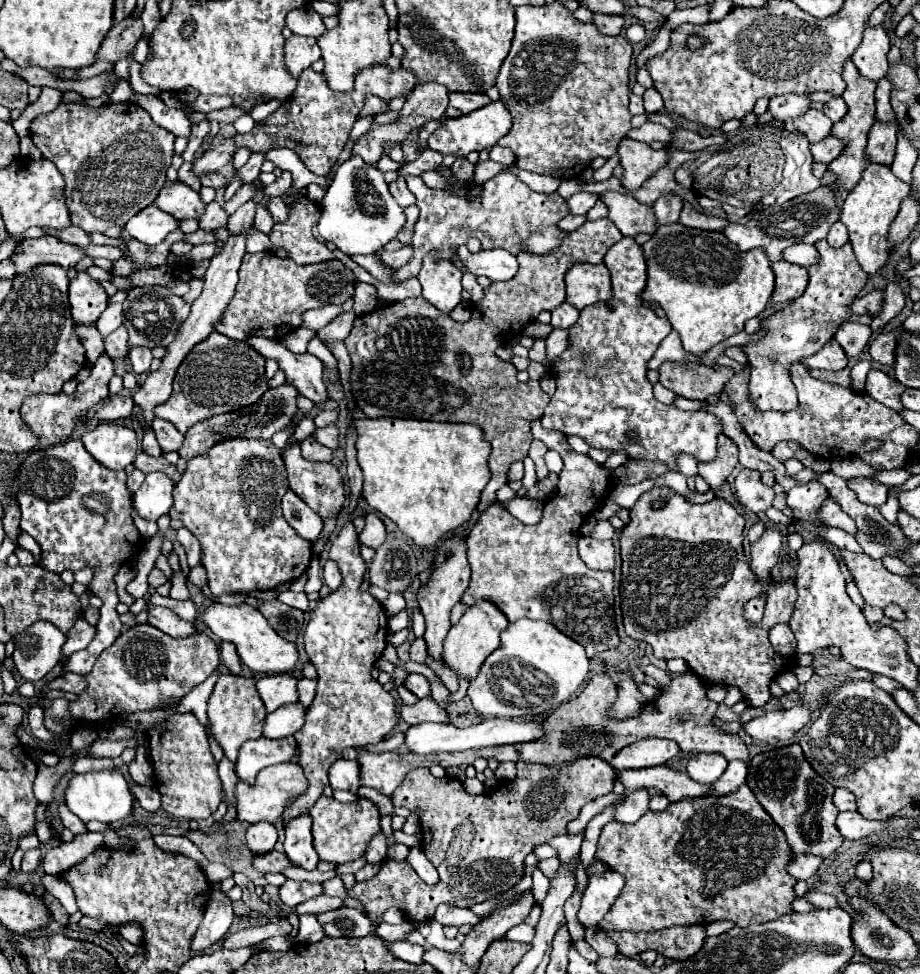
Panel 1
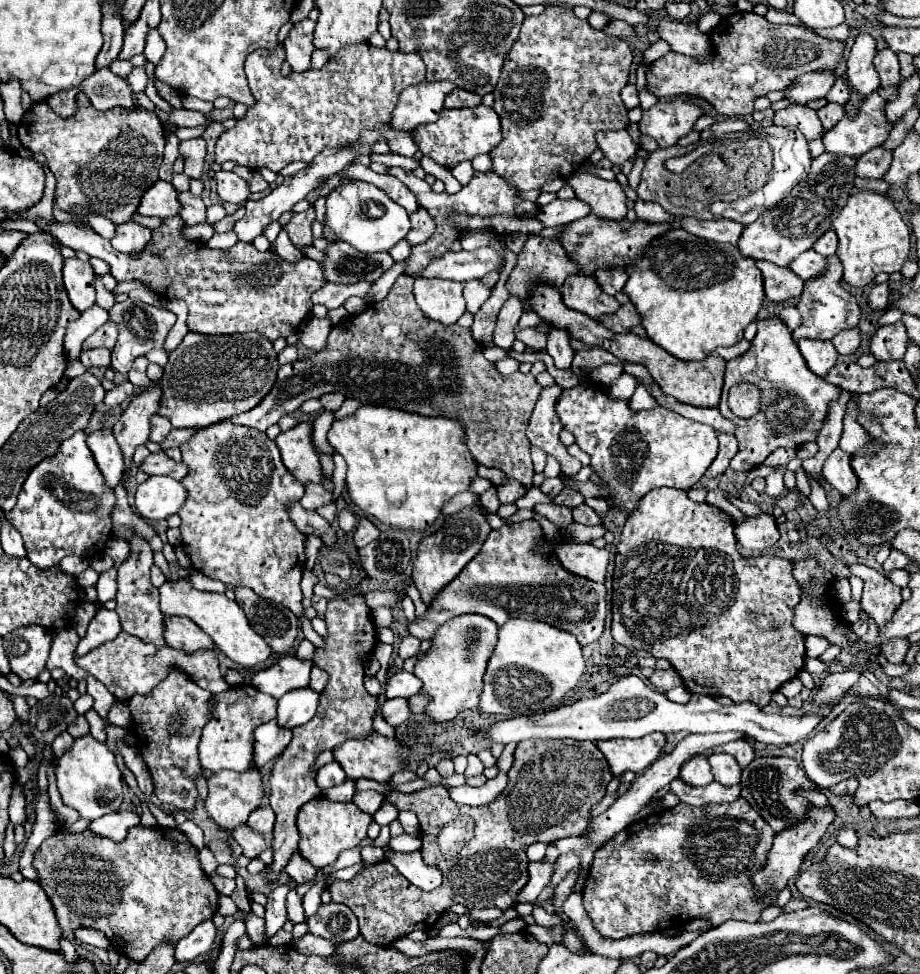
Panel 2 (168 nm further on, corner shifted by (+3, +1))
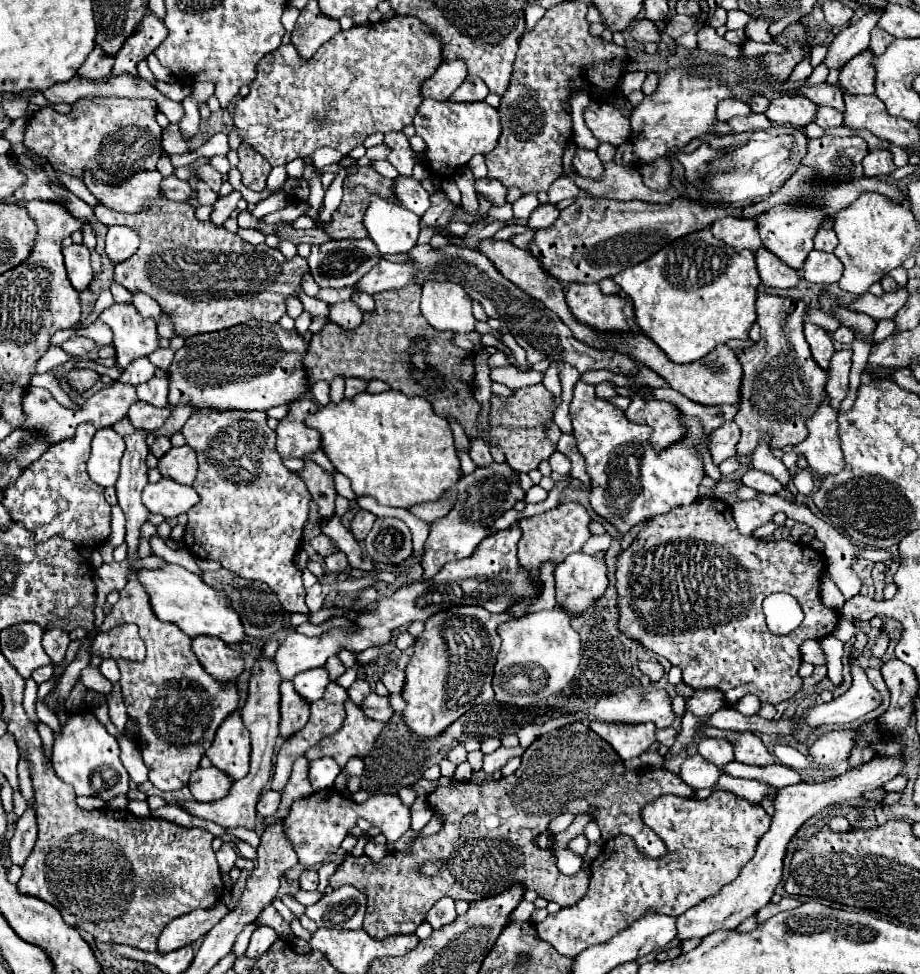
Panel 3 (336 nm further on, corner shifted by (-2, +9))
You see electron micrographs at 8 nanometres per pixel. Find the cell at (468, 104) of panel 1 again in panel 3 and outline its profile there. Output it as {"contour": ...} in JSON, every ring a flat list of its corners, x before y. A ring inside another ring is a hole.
{"contour":[[469,75,463,85,449,97,451,101,457,101,457,103,473,103,473,101,483,101,485,97,489,95,489,89,485,87,485,83,481,83,481,79]]}

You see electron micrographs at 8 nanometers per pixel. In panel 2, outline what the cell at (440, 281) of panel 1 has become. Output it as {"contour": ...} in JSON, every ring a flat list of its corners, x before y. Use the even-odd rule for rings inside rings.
{"contour":[[416,279,414,297,426,317,444,325,454,325,466,311,462,283,444,279]]}

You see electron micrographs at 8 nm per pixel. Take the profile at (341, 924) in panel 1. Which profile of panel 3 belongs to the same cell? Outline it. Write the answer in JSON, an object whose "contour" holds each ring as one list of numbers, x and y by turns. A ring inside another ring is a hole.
{"contour":[[343,885,331,895,325,895,315,905,305,907,305,915,327,929,361,929,367,909,367,897,351,887]]}

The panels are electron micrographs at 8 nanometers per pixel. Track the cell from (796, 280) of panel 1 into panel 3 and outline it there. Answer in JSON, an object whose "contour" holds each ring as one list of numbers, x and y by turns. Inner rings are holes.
{"contour":[[761,247,757,253,757,269,759,269,759,277,767,287,777,287,777,289,789,289,795,287,799,283,799,271,791,269,789,265,781,263,781,259,777,259,769,249]]}

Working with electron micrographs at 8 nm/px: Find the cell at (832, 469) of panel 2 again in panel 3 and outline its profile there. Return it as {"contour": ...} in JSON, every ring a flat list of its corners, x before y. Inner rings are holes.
{"contour":[[829,395,821,401,821,407,809,419,809,435,807,439,793,447,790,453,784,454,782,461,787,468,792,467,798,459,798,454,807,457,811,469,819,475,837,475,843,469,843,451,837,435,837,411,833,411,829,403]]}

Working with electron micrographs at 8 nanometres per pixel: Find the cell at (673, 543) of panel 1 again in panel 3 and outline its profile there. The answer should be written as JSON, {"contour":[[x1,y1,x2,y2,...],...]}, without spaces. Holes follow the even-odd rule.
{"contour":[[697,499,689,507,675,507,673,511,647,521,645,529,637,535,633,545,619,553,619,557,617,557,617,593,619,593,619,601,617,603,619,603,619,613,621,613,621,617,619,617,619,631,623,635,627,635,629,639,639,641,645,649,649,649,649,651,669,659,673,665,679,665,683,669,683,681,689,687,693,687,693,689,719,689,725,695,725,703,727,705,737,703,737,699,741,699,741,695,747,695,747,693,753,693,759,699,769,699,769,703,777,705,781,701,791,699,803,687,803,679,799,677,799,665,801,665,799,645,805,639,809,639,809,637,827,637,827,635,831,635,835,631,837,623,839,623,839,613,835,609,823,605,821,595,819,595,821,575,823,575,823,571,827,567,823,557,825,555,821,551,815,551,815,549,811,549,805,543,791,543,791,541,785,541,785,539,781,539,781,541,763,541,763,539,753,539,753,537,739,535,737,525,733,523,731,507,727,503,717,501,717,499,713,499,713,501,711,499],[775,591,785,591,785,593,793,595,799,601,799,605,803,607,803,613,805,613,805,619,801,623,801,627,797,627,789,635,773,635,773,633,769,633,767,623,765,623,765,615,763,615,761,603,763,603,763,599,767,595,771,595]]}

